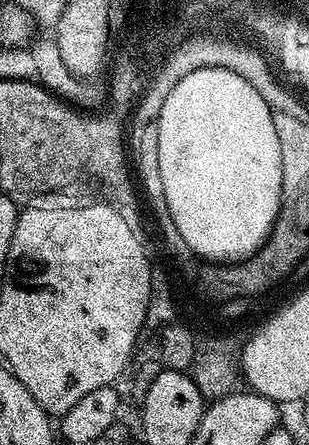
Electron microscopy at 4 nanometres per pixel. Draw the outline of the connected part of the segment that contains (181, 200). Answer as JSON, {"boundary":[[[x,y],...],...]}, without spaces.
{"boundary":[[[225,68],[194,70],[194,74],[186,74],[186,78],[182,78],[182,82],[178,82],[174,86],[174,90],[170,90],[170,94],[160,111],[160,117],[154,123],[154,131],[158,138],[156,161],[162,178],[164,201],[169,208],[173,225],[185,239],[185,244],[192,252],[193,257],[200,259],[201,256],[201,261],[211,262],[213,265],[236,264],[250,259],[267,241],[275,220],[279,216],[282,198],[282,155],[279,149],[277,131],[274,128],[273,113],[274,109],[266,102],[266,98],[262,98],[262,94],[258,94],[258,90],[254,90],[254,86],[250,86],[250,82],[246,82],[246,78],[234,74],[234,70],[226,70]]]}

